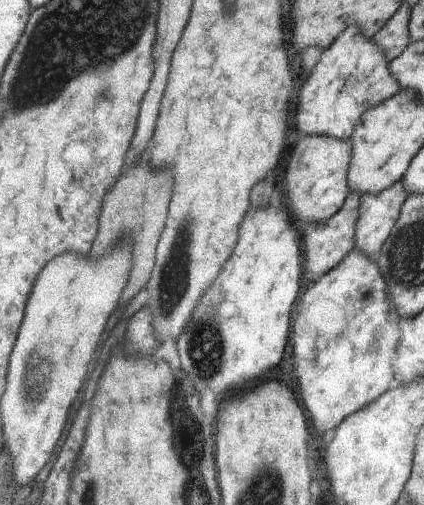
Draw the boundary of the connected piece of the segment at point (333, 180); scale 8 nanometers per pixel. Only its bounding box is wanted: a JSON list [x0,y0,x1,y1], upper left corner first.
[286,135,354,222]

